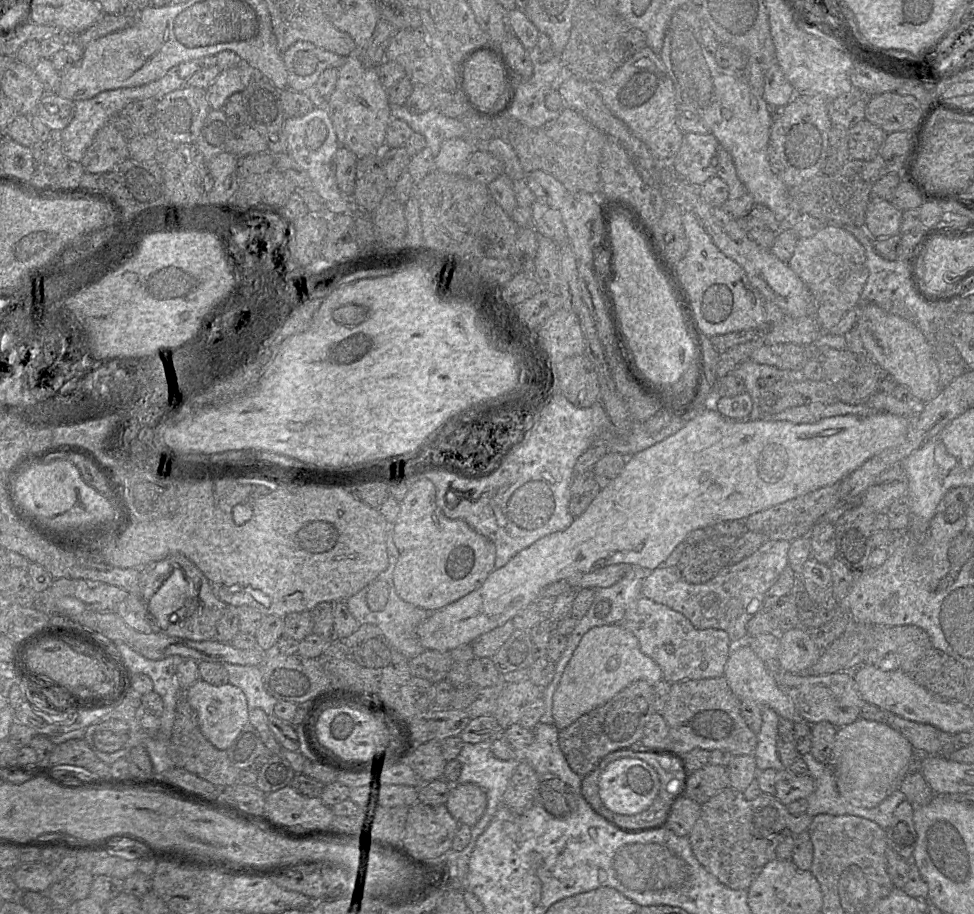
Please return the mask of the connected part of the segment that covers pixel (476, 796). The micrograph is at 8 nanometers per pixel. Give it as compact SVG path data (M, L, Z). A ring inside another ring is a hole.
M451 784L445 806L459 824L473 827L486 811L487 796L476 784Z

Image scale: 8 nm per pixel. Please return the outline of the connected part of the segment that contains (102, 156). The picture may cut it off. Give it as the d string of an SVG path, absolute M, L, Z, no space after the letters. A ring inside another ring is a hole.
M110 123L95 136L81 160L85 173L107 174L128 158L128 140Z

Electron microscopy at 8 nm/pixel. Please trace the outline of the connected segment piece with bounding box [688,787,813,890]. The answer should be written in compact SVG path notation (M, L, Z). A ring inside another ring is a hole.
M727 787L701 805L700 816L688 835L688 839L698 862L722 884L733 889L748 889L756 880L763 867L775 858L778 844L786 837L796 837L808 831L813 817L807 812L793 816L786 805L774 795L762 793L753 800L747 800L734 788Z

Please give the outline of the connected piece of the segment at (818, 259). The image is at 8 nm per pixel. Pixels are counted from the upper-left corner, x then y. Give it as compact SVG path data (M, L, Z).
M824 225L814 236L798 239L794 253L787 264L815 297L818 305L816 316L791 318L784 315L782 324L769 335L762 336L760 330L760 335L756 339L720 353L717 364L718 380L732 373L738 365L748 360L754 351L765 344L792 343L806 347L812 345L821 335L830 334L830 330L840 322L848 311L860 305L861 294L868 278L867 259L863 246L846 229L837 225Z

